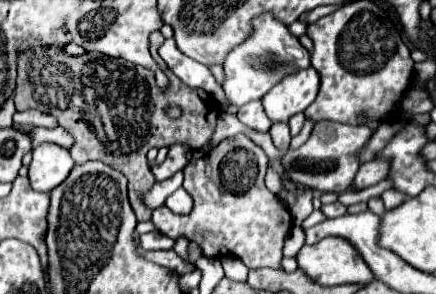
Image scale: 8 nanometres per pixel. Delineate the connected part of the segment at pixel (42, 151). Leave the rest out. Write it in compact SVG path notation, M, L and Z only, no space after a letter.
M42 143L34 149L34 157L30 163L30 185L34 191L50 193L70 175L72 167L74 161L68 149L54 143Z

